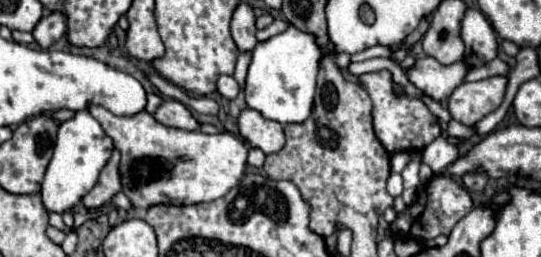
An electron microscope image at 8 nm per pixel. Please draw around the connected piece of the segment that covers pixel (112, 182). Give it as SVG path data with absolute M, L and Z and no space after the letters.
M114 149L110 161L106 163L106 167L100 173L98 183L94 185L94 189L82 199L86 209L96 209L102 207L104 203L108 203L116 193L122 191L122 181L120 181L120 153Z

